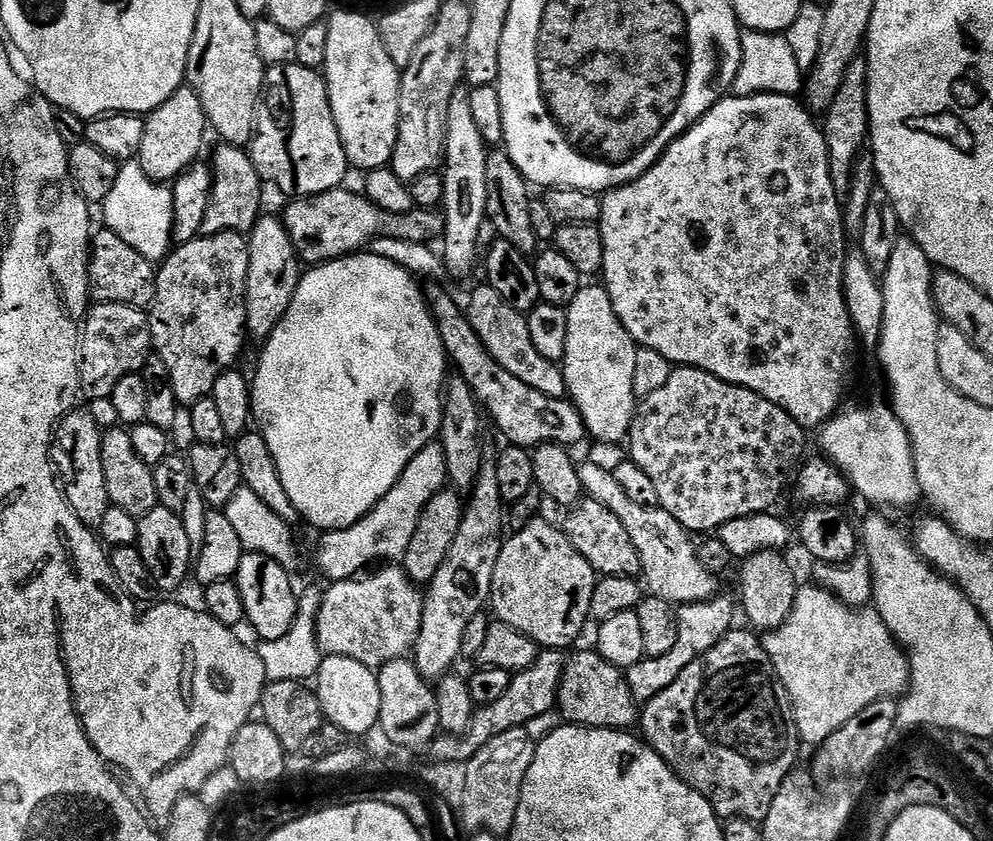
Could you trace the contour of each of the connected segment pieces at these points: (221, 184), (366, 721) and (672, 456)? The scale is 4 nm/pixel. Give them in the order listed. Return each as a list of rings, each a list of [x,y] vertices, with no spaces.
[[[217,143],[216,153],[210,159],[212,169],[212,197],[206,210],[206,222],[203,235],[213,236],[219,232],[239,232],[248,234],[254,228],[258,219],[262,216],[260,207],[264,204],[265,181],[261,180],[258,170],[254,166],[251,155],[243,147],[235,144]]]
[[[325,655],[320,661],[320,669],[314,681],[314,691],[324,711],[324,719],[329,725],[341,728],[348,736],[364,736],[380,723],[382,695],[379,678],[373,669],[362,662],[345,656]]]
[[[680,366],[672,371],[670,382],[666,382],[666,386],[654,390],[654,394],[643,397],[637,403],[636,416],[632,420],[632,431],[630,433],[630,445],[632,444],[630,459],[638,466],[642,466],[642,470],[646,470],[647,476],[654,482],[654,487],[658,489],[659,507],[663,508],[665,512],[669,512],[682,527],[688,529],[689,533],[712,534],[726,522],[734,522],[734,518],[746,518],[759,512],[772,512],[775,509],[774,506],[779,502],[780,495],[787,488],[789,491],[794,477],[805,463],[804,436],[806,436],[804,427],[794,418],[790,418],[790,414],[786,414],[786,410],[782,410],[774,402],[762,398],[754,390],[726,382],[714,374],[704,372],[701,368]]]

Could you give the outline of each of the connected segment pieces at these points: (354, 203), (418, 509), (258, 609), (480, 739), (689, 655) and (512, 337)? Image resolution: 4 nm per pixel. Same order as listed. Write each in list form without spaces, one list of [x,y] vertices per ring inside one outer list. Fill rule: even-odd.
[[[341,186],[317,196],[296,198],[289,203],[292,205],[282,214],[282,221],[296,248],[296,254],[305,265],[315,266],[341,260],[343,256],[359,253],[382,236],[429,246],[441,239],[444,233],[443,211],[416,208],[406,214],[384,212],[377,204],[371,204],[367,196],[356,192],[351,192],[348,186]]]
[[[439,442],[427,444],[402,470],[398,482],[354,526],[340,528],[337,532],[324,532],[320,540],[320,568],[329,581],[351,580],[359,577],[367,564],[375,560],[396,562],[403,557],[418,530],[422,510],[434,494],[445,491],[449,483],[446,470],[446,454]],[[361,571],[361,572],[360,572]]]
[[[245,551],[234,579],[240,587],[247,623],[252,623],[253,630],[261,636],[259,639],[264,642],[277,640],[288,633],[290,626],[296,621],[298,592],[292,589],[294,580],[286,569],[278,561],[260,552]]]
[[[560,650],[541,651],[532,667],[513,675],[512,684],[506,690],[506,694],[498,698],[498,702],[490,702],[473,711],[470,726],[464,733],[438,735],[430,745],[431,759],[442,763],[465,763],[471,760],[474,754],[478,754],[478,750],[482,750],[486,742],[498,738],[498,734],[506,734],[506,730],[523,728],[531,720],[538,718],[538,714],[553,711],[558,704],[560,680],[564,677],[566,667],[564,655],[565,653]]]
[[[717,594],[711,600],[703,600],[697,604],[685,604],[679,609],[680,629],[678,630],[678,642],[670,654],[662,654],[662,658],[645,658],[640,660],[633,668],[627,669],[626,675],[632,696],[638,702],[653,700],[666,686],[670,686],[694,662],[701,652],[710,650],[723,638],[726,633],[733,631],[732,619],[738,616],[738,608],[728,596]]]
[[[486,282],[481,283],[481,288],[476,288],[466,300],[466,311],[470,318],[470,326],[474,326],[474,334],[486,346],[488,353],[502,366],[502,370],[510,370],[514,378],[526,382],[526,386],[534,386],[534,390],[542,390],[550,398],[565,399],[568,387],[564,381],[563,367],[555,360],[542,358],[534,347],[534,341],[530,338],[530,326],[525,313],[514,310],[498,290],[494,290]]]

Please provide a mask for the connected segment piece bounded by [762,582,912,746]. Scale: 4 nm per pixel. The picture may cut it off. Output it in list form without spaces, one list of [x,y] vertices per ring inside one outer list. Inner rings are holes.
[[[809,582],[805,588],[804,585],[797,587],[796,601],[786,618],[786,622],[782,622],[782,626],[778,626],[772,632],[763,633],[762,643],[766,654],[772,660],[776,677],[782,682],[782,686],[786,686],[786,694],[792,702],[792,721],[796,724],[796,731],[805,745],[819,746],[823,744],[830,738],[830,734],[842,730],[842,726],[846,726],[846,722],[850,722],[850,718],[858,718],[858,714],[862,714],[862,710],[866,710],[866,706],[870,706],[879,700],[903,697],[908,691],[908,685],[912,683],[912,668],[908,664],[908,654],[890,634],[886,622],[882,622],[882,618],[876,612],[875,607],[852,608],[846,602],[837,598],[833,592],[828,592],[812,582]]]

